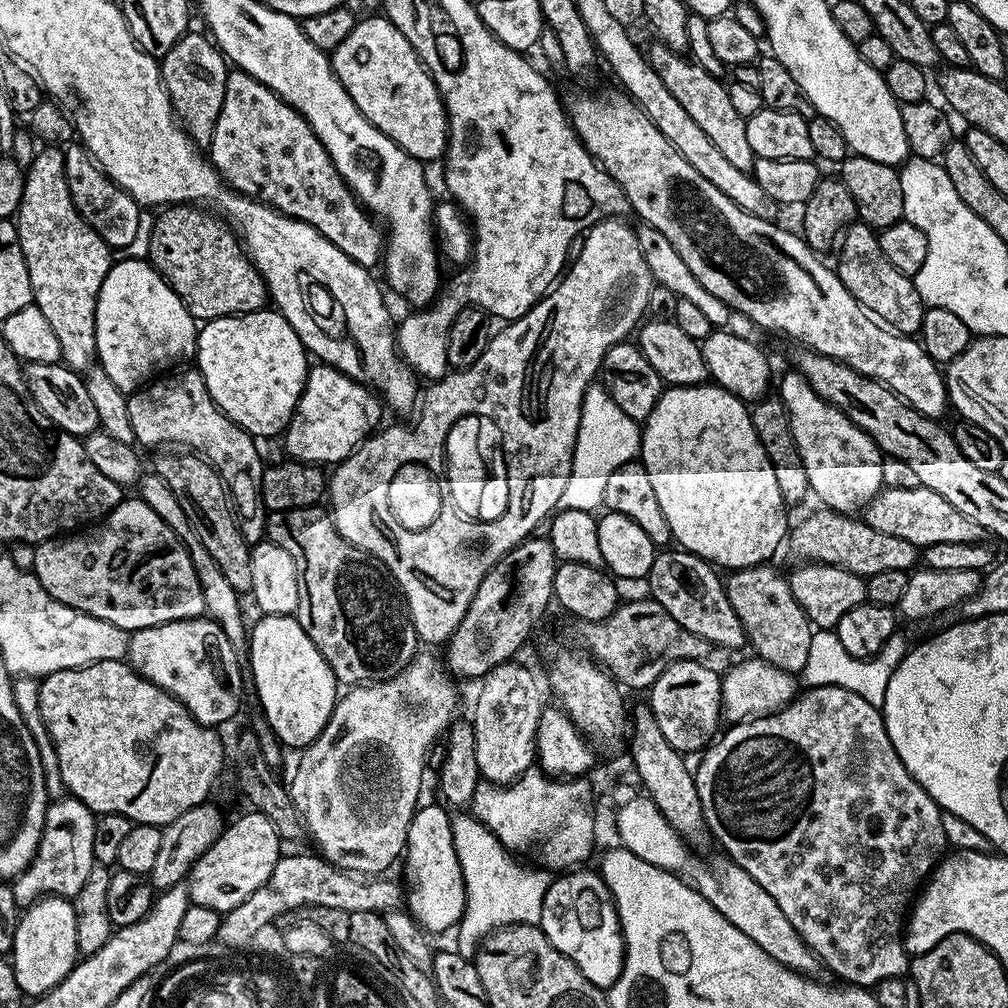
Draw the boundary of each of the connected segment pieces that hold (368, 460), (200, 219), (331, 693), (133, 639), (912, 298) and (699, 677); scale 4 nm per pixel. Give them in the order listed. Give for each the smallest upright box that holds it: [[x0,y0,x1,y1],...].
[[326,364,476,552],[147,204,269,322],[248,615,338,750],[127,620,245,726],[834,222,926,337],[650,660,722,754]]

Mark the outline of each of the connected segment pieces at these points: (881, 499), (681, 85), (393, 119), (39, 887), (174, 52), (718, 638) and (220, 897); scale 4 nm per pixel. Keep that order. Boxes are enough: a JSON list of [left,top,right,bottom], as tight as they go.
[[866,487,986,546],[646,42,756,172],[330,14,448,161],[11,798,96,908],[159,30,230,146],[646,550,745,648],[186,810,282,914]]

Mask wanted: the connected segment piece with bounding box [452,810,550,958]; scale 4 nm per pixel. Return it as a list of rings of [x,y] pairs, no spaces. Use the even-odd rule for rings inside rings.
[[[460,810],[452,816],[452,833],[454,854],[458,854],[466,897],[464,916],[454,932],[458,951],[472,958],[484,937],[498,928],[506,928],[510,924],[539,925],[542,902],[550,883],[549,873],[544,870],[538,872],[519,864],[502,841],[467,811]]]

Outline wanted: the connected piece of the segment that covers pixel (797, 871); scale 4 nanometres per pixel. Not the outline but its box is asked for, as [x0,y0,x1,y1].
[695,684,948,986]

